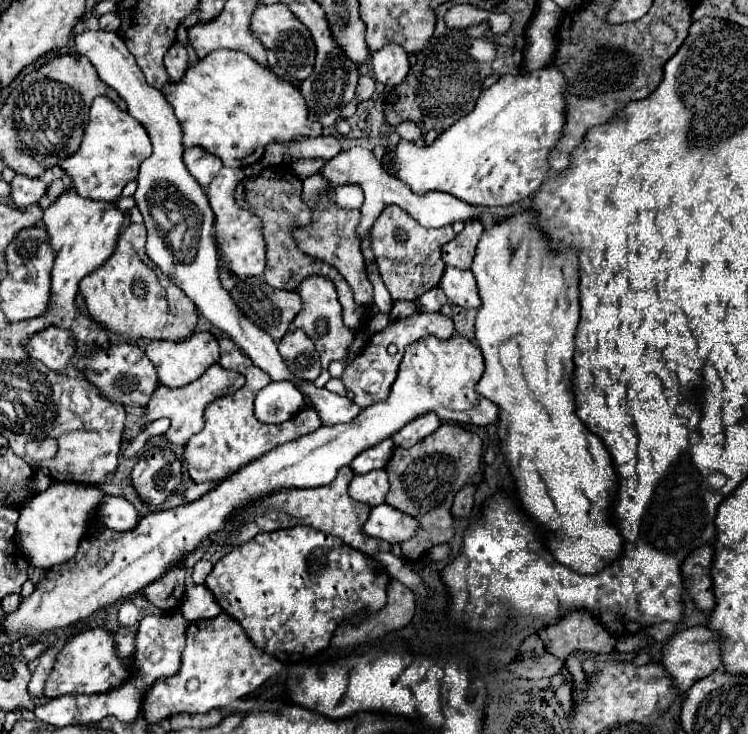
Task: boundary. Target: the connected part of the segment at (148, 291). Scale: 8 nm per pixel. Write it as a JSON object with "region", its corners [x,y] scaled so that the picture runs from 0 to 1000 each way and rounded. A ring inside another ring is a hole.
{"region":[[[172,307],[159,317],[156,339],[151,347],[106,386],[106,396],[114,405],[119,429],[154,456],[172,465],[245,465],[250,462],[266,435],[263,418],[242,402],[242,407],[223,410],[223,394],[210,372],[194,358],[194,309]],[[231,413],[231,418],[229,418]]]}

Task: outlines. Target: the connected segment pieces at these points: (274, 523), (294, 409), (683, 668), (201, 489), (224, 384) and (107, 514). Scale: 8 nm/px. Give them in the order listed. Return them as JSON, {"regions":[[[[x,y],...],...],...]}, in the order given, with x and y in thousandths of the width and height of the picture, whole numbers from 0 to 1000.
{"regions":[[[[456,636],[448,655],[440,661],[418,663],[418,666],[386,663],[386,666],[376,666],[376,669],[360,672],[354,677],[338,680],[336,685],[311,696],[306,704],[306,713],[295,723],[282,729],[279,737],[290,740],[290,743],[314,743],[317,745],[328,737],[336,737],[341,729],[346,729],[352,723],[373,723],[373,721],[384,721],[392,715],[413,715],[413,718],[421,718],[424,723],[443,726],[448,732],[459,734],[467,745],[472,745],[488,756],[499,756],[504,751],[520,751],[523,748],[520,740],[504,737],[483,723],[488,707],[493,704],[496,691],[477,685],[467,677],[464,663],[467,663],[472,647],[475,644],[469,642],[469,636]]],[[[360,522],[341,541],[341,565],[352,576],[378,576],[408,554],[405,538],[392,522]]],[[[924,854],[924,857],[902,862],[894,871],[894,876],[886,881],[884,906],[889,909],[892,922],[897,922],[900,936],[908,939],[908,944],[918,944],[926,931],[945,922],[948,917],[953,917],[964,906],[959,865],[953,865],[953,860],[948,860],[945,854]]],[[[269,658],[269,661],[255,661],[250,669],[247,669],[247,674],[245,674],[246,684],[253,685],[253,683],[261,683],[261,680],[266,680],[269,674],[274,674],[277,669],[282,669],[287,663],[287,658]]],[[[293,495],[282,497],[266,516],[255,519],[253,525],[247,527],[239,527],[239,530],[229,530],[229,527],[221,527],[221,525],[213,525],[207,533],[205,533],[205,541],[202,546],[197,549],[194,554],[194,563],[191,563],[191,571],[189,571],[189,579],[197,579],[207,571],[215,571],[215,568],[226,568],[229,571],[229,582],[226,587],[221,590],[221,598],[231,606],[247,606],[253,601],[255,593],[266,590],[271,584],[271,560],[274,554],[295,541],[295,538],[306,538],[311,533],[317,533],[320,527],[325,525],[325,511],[317,508],[317,505],[301,505]]],[[[140,677],[132,688],[132,710],[151,723],[175,723],[186,713],[186,702],[180,691],[164,677]]]]}

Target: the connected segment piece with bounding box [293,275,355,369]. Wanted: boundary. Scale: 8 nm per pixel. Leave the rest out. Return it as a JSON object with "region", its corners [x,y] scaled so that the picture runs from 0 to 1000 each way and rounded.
{"region":[[[416,375],[416,377],[405,380],[394,396],[400,399],[405,418],[394,429],[392,443],[405,448],[416,459],[416,465],[418,465],[418,470],[429,486],[429,500],[437,503],[443,492],[453,492],[464,484],[464,473],[469,470],[475,454],[459,443],[459,421],[456,421],[456,413],[451,407],[451,396],[448,396],[445,383],[440,383],[437,377]]]}

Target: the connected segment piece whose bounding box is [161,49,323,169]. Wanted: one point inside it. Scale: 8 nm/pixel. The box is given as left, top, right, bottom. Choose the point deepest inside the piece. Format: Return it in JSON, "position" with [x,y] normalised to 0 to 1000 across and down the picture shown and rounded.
{"position":[303,142]}

